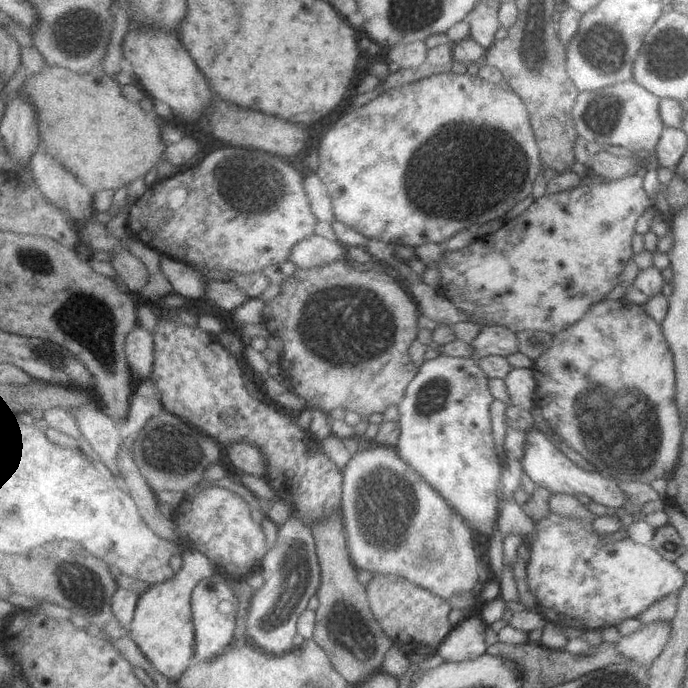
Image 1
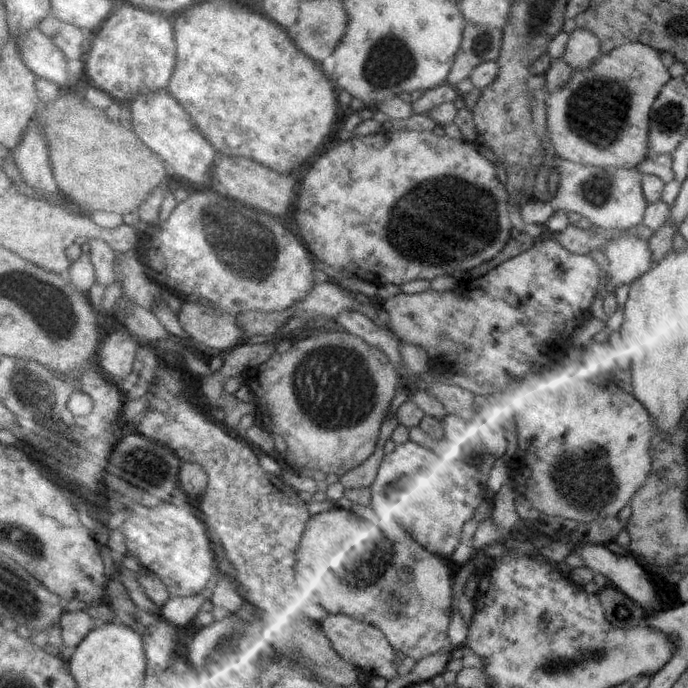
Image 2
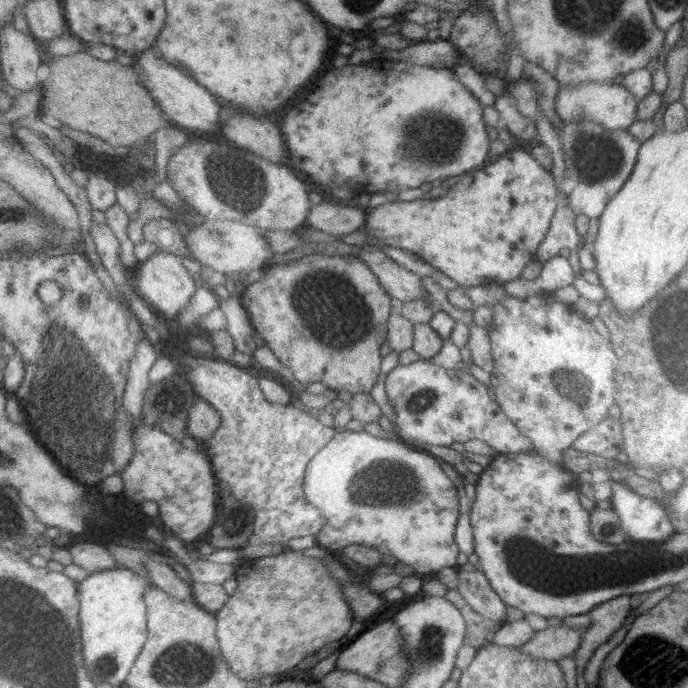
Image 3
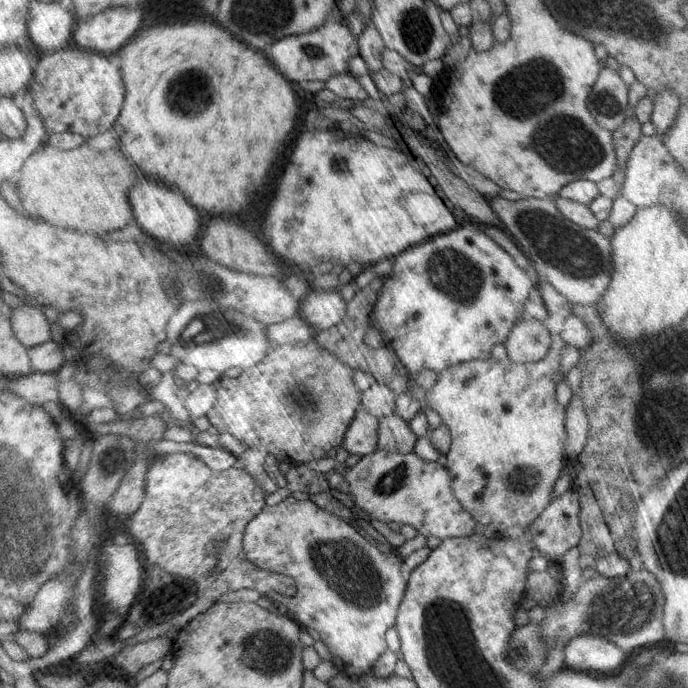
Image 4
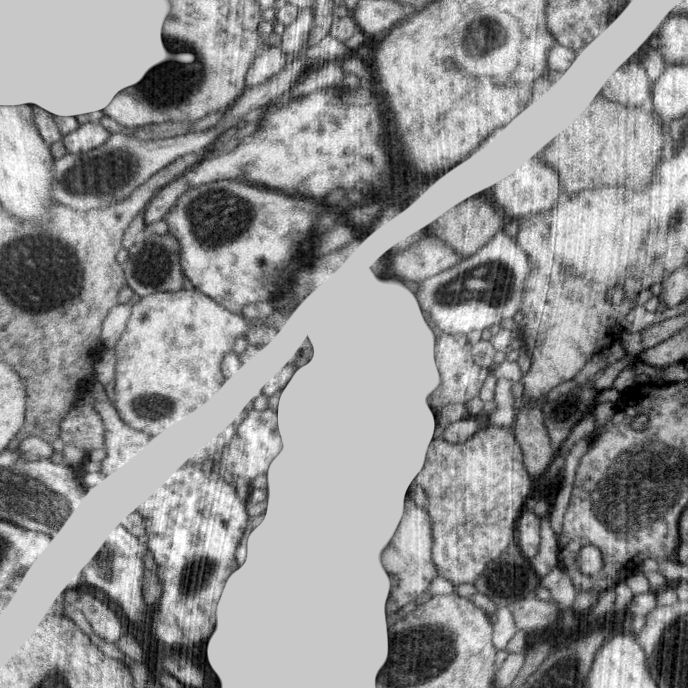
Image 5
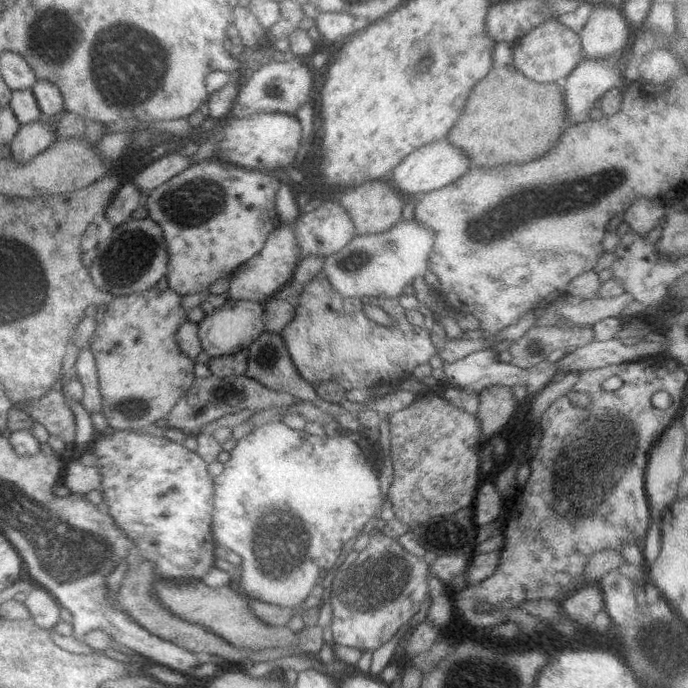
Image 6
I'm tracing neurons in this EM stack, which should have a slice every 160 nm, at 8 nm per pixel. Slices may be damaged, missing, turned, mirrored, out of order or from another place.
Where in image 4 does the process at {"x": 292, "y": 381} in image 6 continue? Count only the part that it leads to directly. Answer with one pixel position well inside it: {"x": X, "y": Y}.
{"x": 362, "y": 440}

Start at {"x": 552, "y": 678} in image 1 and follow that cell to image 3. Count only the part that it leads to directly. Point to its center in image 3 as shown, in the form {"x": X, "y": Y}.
{"x": 482, "y": 631}

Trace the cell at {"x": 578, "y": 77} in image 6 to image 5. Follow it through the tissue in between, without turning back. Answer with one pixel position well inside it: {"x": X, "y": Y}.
{"x": 671, "y": 94}

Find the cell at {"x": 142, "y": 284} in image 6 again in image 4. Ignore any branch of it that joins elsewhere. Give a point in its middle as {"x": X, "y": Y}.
{"x": 531, "y": 339}

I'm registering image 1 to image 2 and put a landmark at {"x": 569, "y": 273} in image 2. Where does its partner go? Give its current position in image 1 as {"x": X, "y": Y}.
{"x": 599, "y": 201}

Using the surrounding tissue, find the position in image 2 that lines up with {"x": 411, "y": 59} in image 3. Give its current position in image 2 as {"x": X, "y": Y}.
{"x": 425, "y": 133}

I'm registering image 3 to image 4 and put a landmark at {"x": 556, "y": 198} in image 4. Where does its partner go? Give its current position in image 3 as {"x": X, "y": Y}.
{"x": 603, "y": 98}

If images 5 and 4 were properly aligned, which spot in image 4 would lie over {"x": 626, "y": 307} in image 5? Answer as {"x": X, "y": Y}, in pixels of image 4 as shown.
{"x": 62, "y": 331}

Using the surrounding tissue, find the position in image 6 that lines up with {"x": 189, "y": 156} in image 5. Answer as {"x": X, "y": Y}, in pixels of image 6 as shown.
{"x": 153, "y": 149}

